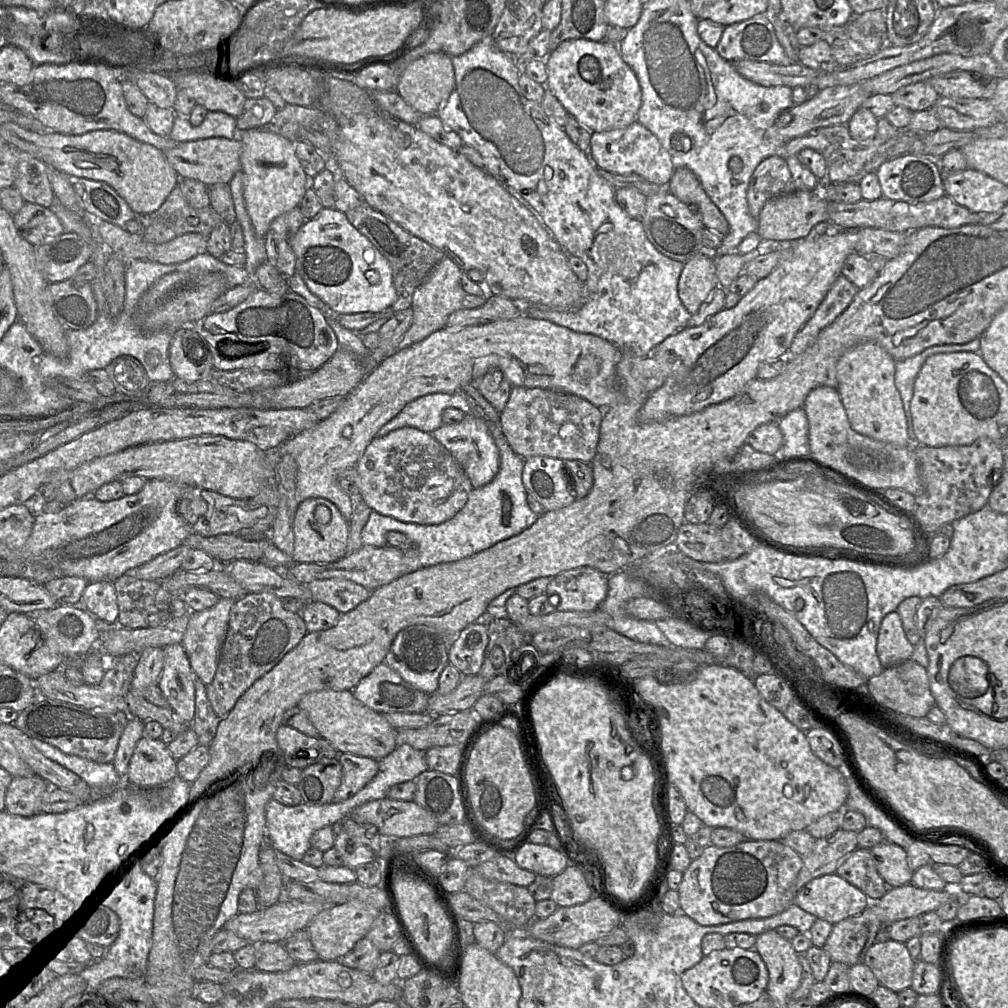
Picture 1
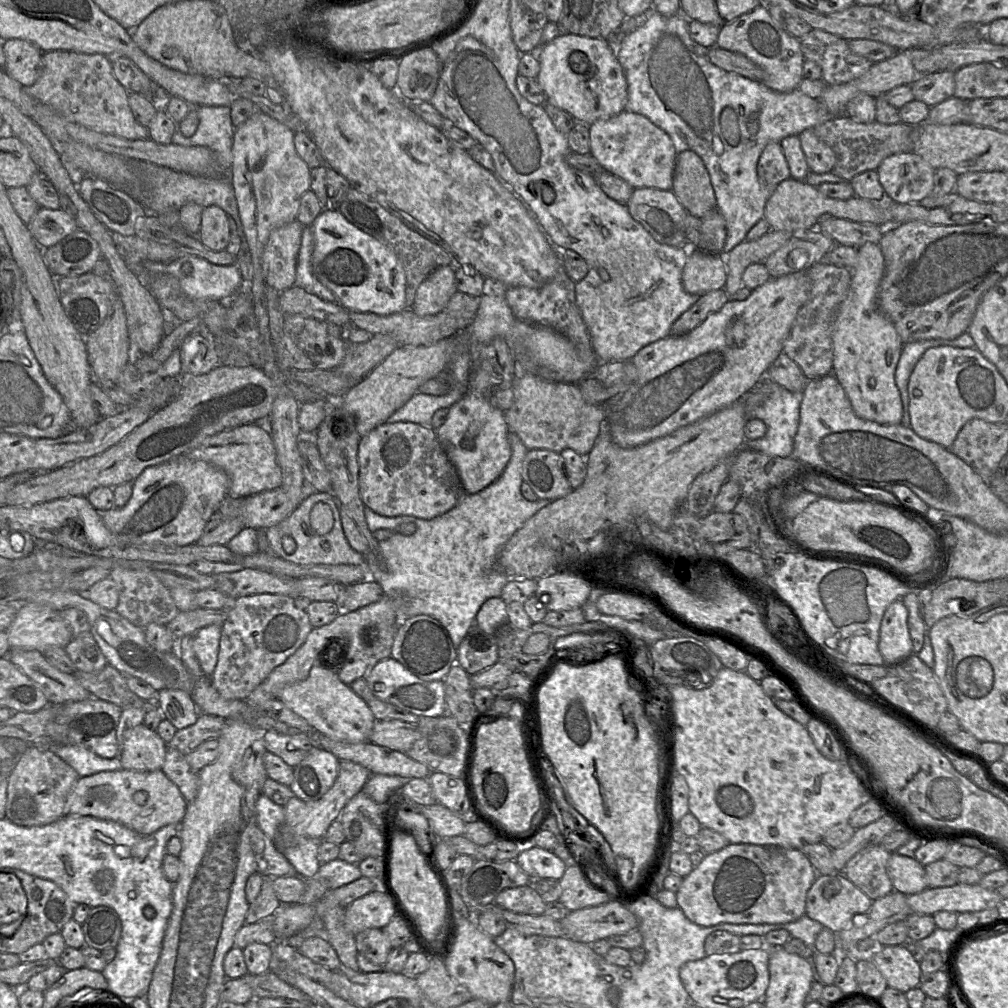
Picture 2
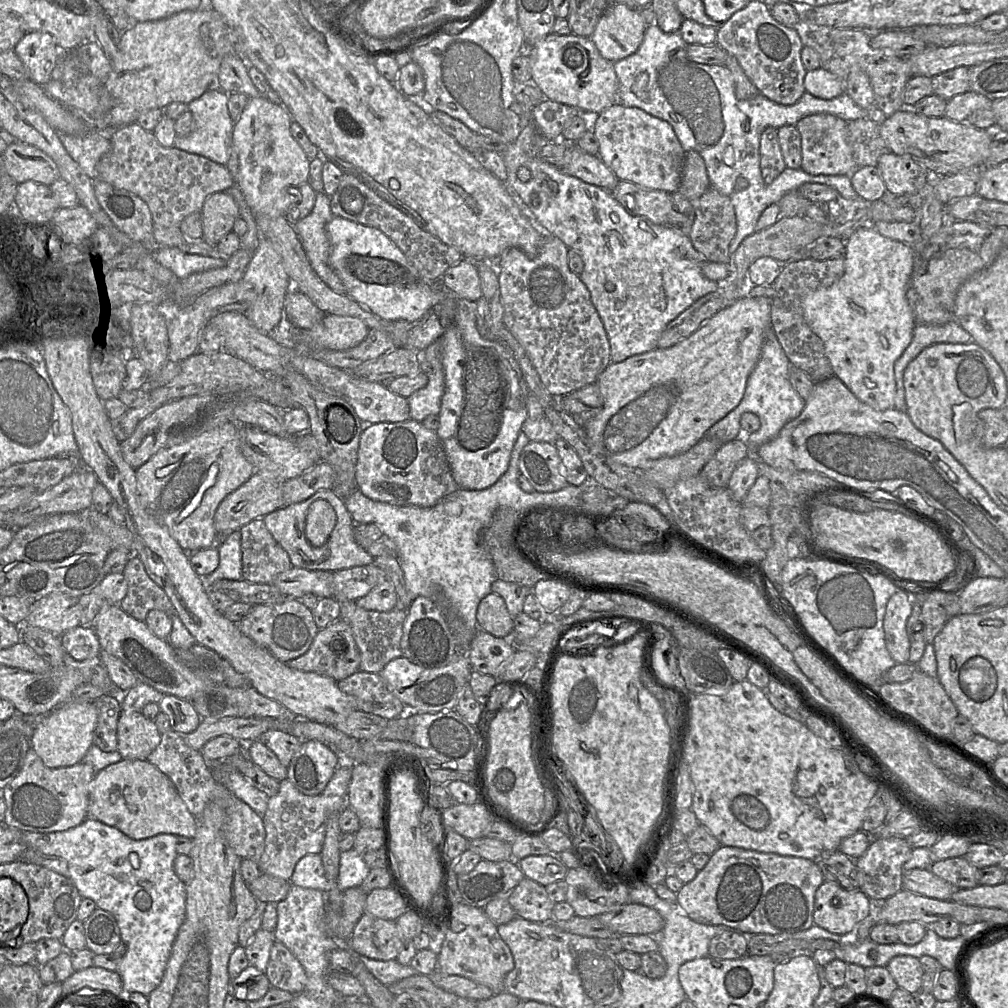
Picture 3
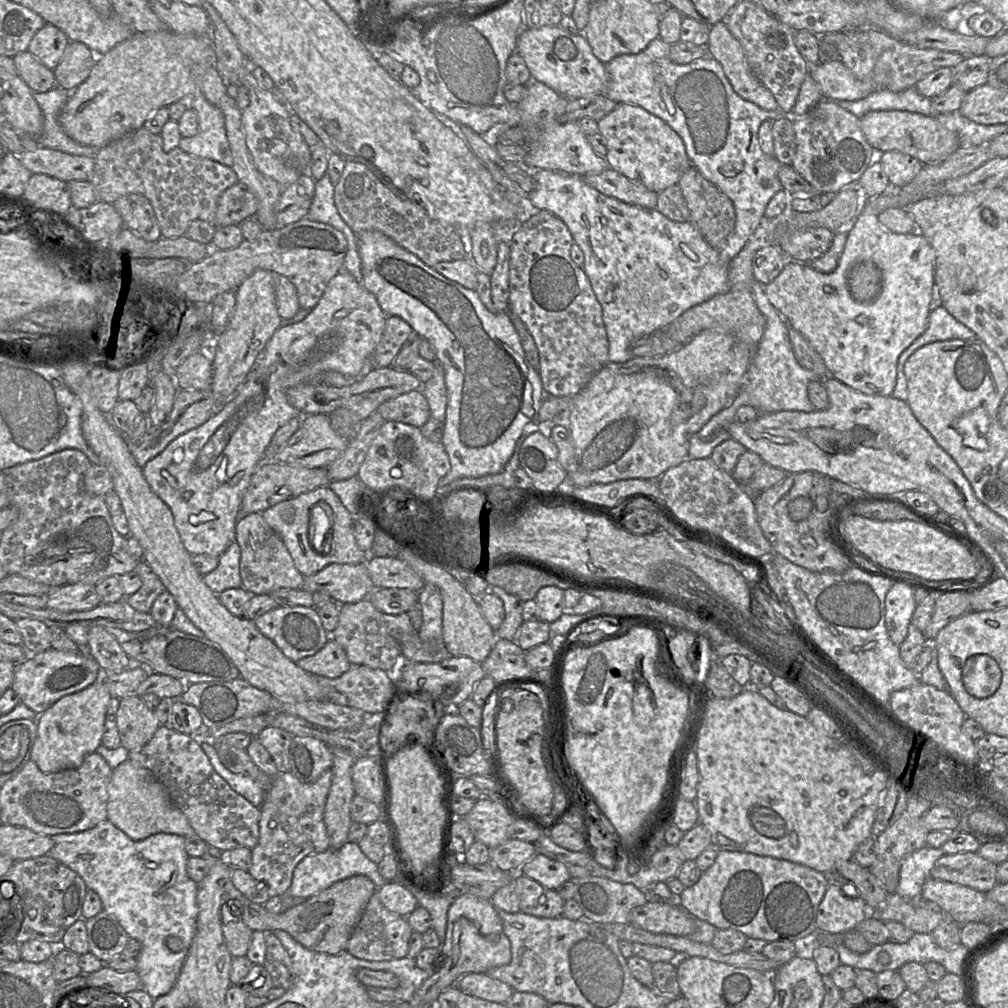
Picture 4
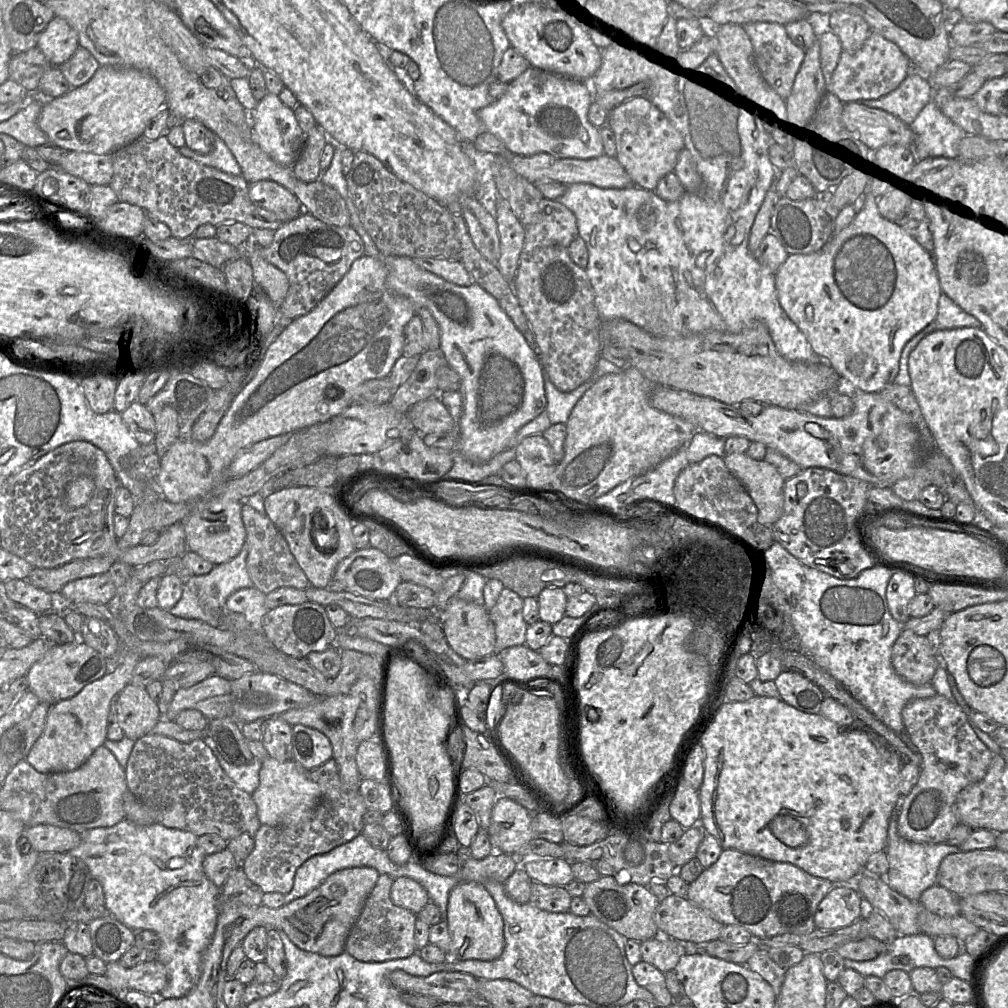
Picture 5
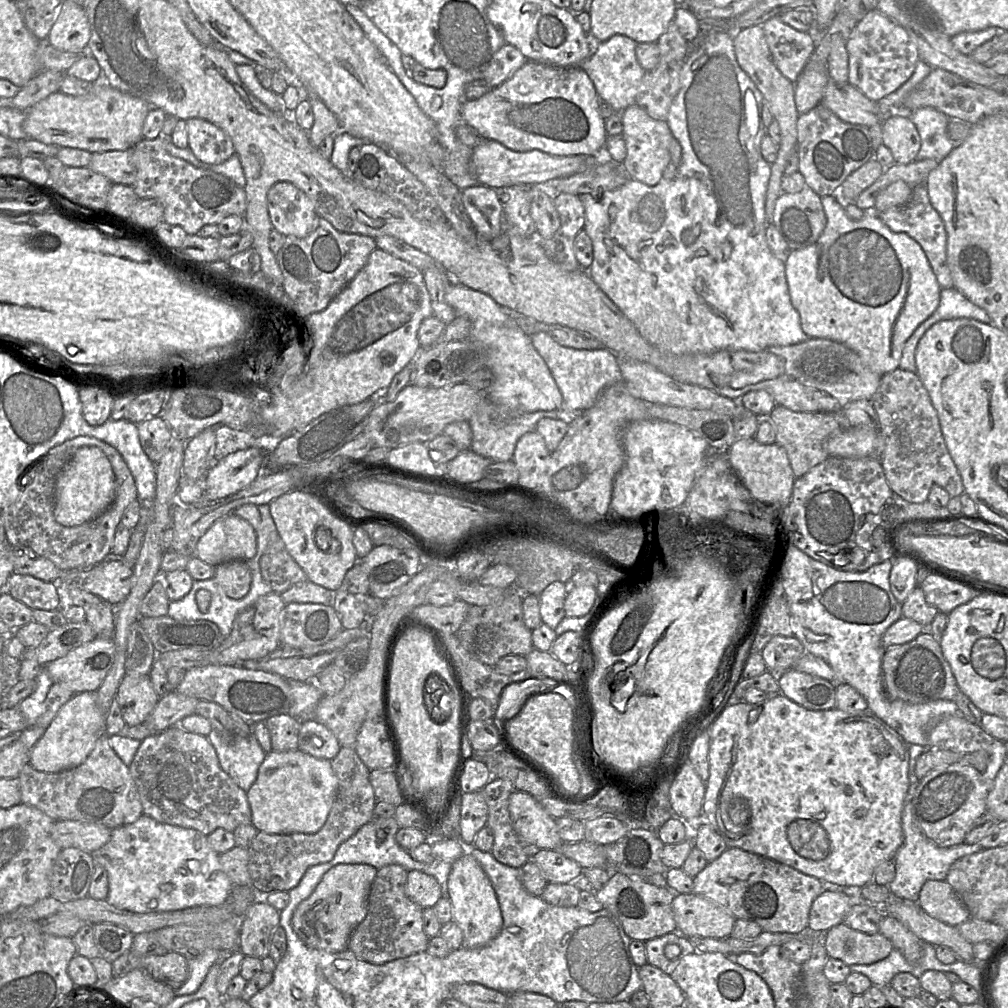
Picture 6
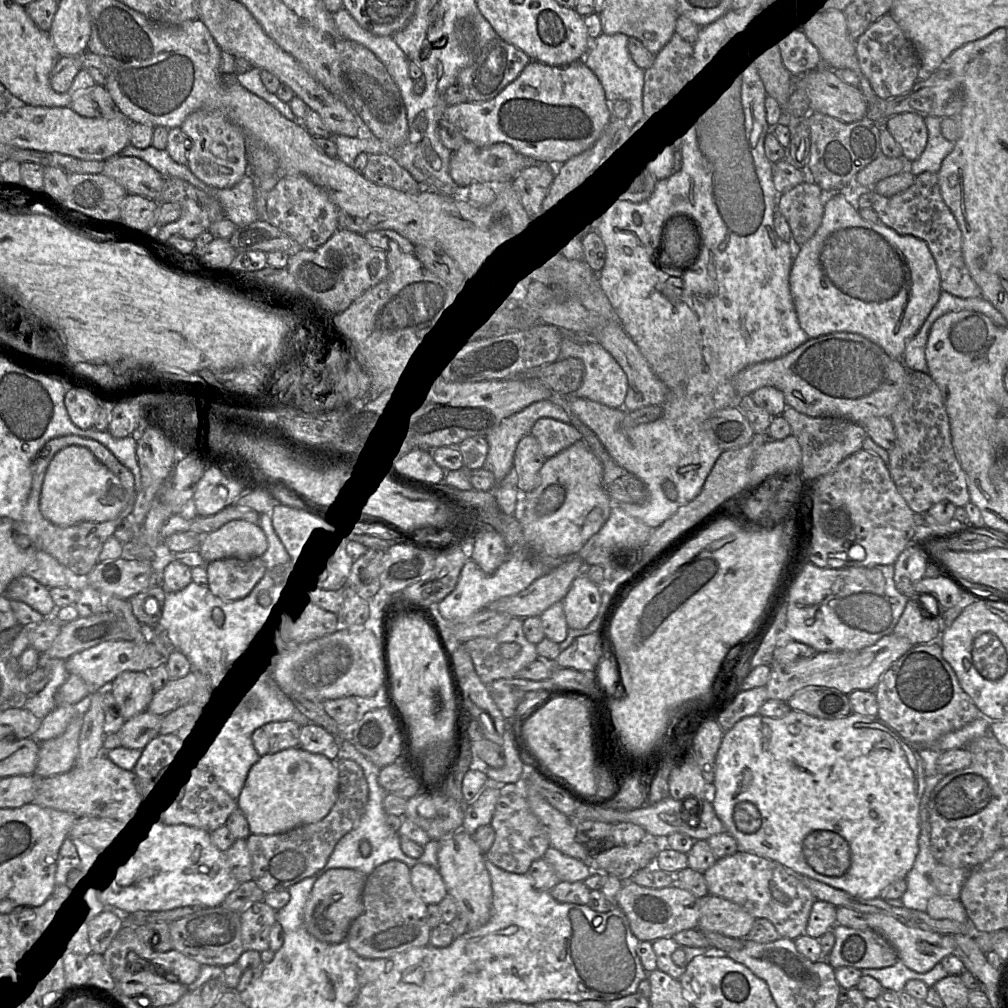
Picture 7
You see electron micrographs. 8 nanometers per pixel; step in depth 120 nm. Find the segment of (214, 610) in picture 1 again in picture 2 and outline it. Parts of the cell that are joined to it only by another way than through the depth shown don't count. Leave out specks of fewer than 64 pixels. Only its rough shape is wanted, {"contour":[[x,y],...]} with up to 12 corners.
{"contour":[[221,625],[193,637],[193,650],[206,677],[218,660]]}

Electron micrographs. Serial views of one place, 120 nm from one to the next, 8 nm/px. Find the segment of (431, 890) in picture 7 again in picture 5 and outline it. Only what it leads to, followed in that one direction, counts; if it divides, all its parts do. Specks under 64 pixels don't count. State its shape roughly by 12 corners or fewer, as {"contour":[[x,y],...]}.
{"contour":[[409,877],[394,879],[390,898],[416,915],[430,902]]}

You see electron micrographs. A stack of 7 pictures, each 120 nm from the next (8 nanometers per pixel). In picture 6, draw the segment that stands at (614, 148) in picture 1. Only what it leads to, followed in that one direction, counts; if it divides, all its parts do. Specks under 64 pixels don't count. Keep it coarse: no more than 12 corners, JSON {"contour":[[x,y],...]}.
{"contour":[[622,112],[631,180],[656,186],[671,163],[667,122]]}

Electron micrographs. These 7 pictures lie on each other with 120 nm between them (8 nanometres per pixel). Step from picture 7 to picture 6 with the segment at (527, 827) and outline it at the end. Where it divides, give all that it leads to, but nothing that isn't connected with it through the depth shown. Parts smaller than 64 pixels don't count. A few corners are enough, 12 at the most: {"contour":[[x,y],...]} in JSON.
{"contour":[[492,777],[481,792],[491,853],[519,869],[539,849],[514,831],[509,780]]}

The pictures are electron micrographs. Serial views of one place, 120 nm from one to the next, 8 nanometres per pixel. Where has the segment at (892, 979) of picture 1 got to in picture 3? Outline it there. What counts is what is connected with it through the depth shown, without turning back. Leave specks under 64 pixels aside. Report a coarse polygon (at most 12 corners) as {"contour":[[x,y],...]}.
{"contour":[[896,956],[886,968],[899,988],[921,990],[924,969],[919,958]]}

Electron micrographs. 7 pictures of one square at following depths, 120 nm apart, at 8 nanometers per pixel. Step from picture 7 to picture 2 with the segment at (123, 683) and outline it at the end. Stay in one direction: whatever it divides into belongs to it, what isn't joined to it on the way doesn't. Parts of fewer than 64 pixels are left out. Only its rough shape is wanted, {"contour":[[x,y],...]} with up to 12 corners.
{"contour":[[144,723],[127,731],[122,769],[162,769],[168,744]]}

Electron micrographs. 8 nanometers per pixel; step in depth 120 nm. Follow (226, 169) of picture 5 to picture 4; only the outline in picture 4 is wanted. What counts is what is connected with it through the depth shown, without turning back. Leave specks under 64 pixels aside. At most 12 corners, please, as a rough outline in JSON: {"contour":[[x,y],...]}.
{"contour":[[201,94],[189,98],[198,133],[181,138],[188,155],[232,168],[221,110]]}

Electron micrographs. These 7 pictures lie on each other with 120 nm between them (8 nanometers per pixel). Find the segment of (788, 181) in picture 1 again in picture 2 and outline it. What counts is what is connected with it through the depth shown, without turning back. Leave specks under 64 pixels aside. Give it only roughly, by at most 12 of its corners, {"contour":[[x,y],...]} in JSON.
{"contour":[[780,143],[765,146],[757,174],[765,187],[791,177]]}

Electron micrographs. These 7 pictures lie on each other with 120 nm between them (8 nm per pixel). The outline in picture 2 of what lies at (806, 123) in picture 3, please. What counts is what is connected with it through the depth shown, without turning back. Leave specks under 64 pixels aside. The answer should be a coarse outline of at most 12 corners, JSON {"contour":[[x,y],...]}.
{"contour":[[814,129],[798,137],[810,171],[824,174],[834,168],[834,151]]}

